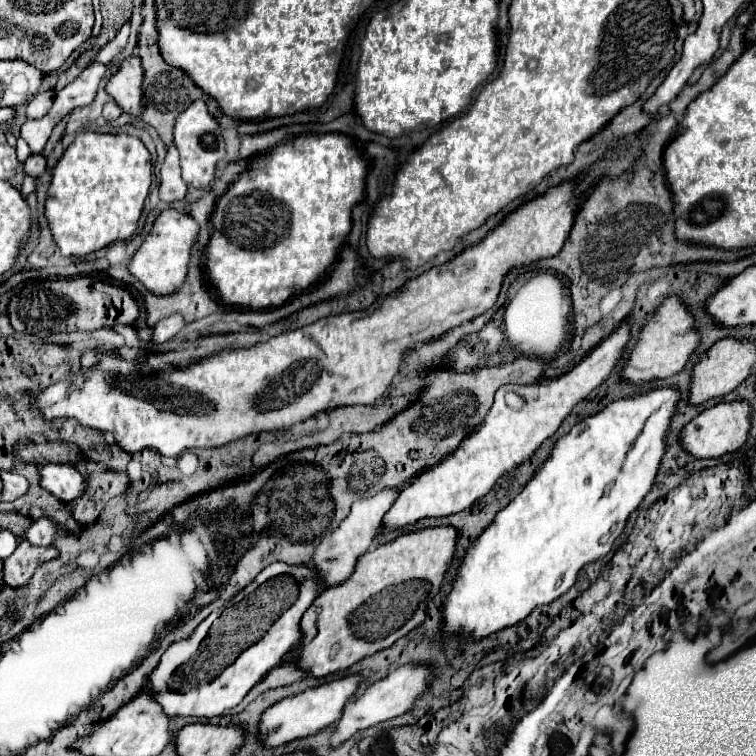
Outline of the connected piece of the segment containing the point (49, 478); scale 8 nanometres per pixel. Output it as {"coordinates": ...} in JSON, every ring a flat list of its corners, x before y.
{"coordinates":[[42,464,38,468,40,484,62,502,72,502,82,496,84,476,70,464]]}

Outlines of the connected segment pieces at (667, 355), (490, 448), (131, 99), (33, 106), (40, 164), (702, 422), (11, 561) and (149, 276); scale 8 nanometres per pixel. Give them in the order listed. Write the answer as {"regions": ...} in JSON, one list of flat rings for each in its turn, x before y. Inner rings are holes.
{"regions":[[[674,296,666,298,652,312,650,320,642,326,640,338,632,346,626,366,620,370,620,380,640,386,650,380,674,376,684,368,684,364,688,362,690,354,698,348,698,344,700,344,700,332,694,330,694,320,684,308,684,304]],[[620,326,608,338,604,338,578,366,558,378,540,378,530,386,512,386,506,384,496,392,496,400,482,426,466,436,454,450,450,450,440,462,420,472,410,484,400,488,398,498,382,518,384,530,400,530,404,526,416,524,420,518,440,518,456,514,478,498,486,496,492,486,506,472,528,460,536,448,550,438,570,410,584,400,596,386,600,386,614,370,626,342,630,340,628,326],[506,394,518,394,522,398,520,408,510,408,506,404]],[[132,54,122,60,106,84,106,92,112,96,112,100,132,116,142,114,142,76,144,70,140,66,140,58]],[[52,90,38,92,36,96,30,98,30,102,26,106,26,116,28,118,42,118,50,110,52,102,54,102,54,92]],[[32,154,32,156,28,156,28,158,22,162,22,166,24,166,24,172,26,172,28,176,38,178,38,176,42,176,44,170,46,170,46,160,44,160,42,154]],[[720,402,700,412,682,428,680,446,694,458,722,456,726,452,738,450,746,442,748,430,750,430,750,406,746,402]],[[20,540,14,554,4,560,4,584,8,586,28,584,34,570,56,556,58,550,54,546,42,548,42,546,32,546,28,540]],[[172,208,162,210,160,216,154,220,150,234,144,238,140,248,130,258,128,262,130,274,138,278,146,286,146,290,150,290,156,296,174,292,174,288,180,288,182,280,186,280,186,268,190,262,190,250,196,240,196,234,198,234,198,224,186,212]]]}

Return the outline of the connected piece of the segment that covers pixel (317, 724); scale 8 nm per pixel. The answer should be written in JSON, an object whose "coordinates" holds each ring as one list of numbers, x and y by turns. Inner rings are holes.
{"coordinates":[[344,676,344,678,338,678,334,682,322,684,318,688,304,690,296,696,288,696,284,700,272,704,260,716,258,730,260,730,260,736,262,736,262,744,270,746,270,748,276,748,276,746,294,742,298,738,312,736,318,730,334,724,334,720,342,714,342,704,346,704,346,700,356,692,358,684,360,684,360,676]]}

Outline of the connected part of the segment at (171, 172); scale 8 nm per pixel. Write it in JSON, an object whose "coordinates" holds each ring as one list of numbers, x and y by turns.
{"coordinates":[[172,144,160,170,160,200,176,202,184,200,184,196,186,196,186,182,182,182,178,168,178,150]]}

